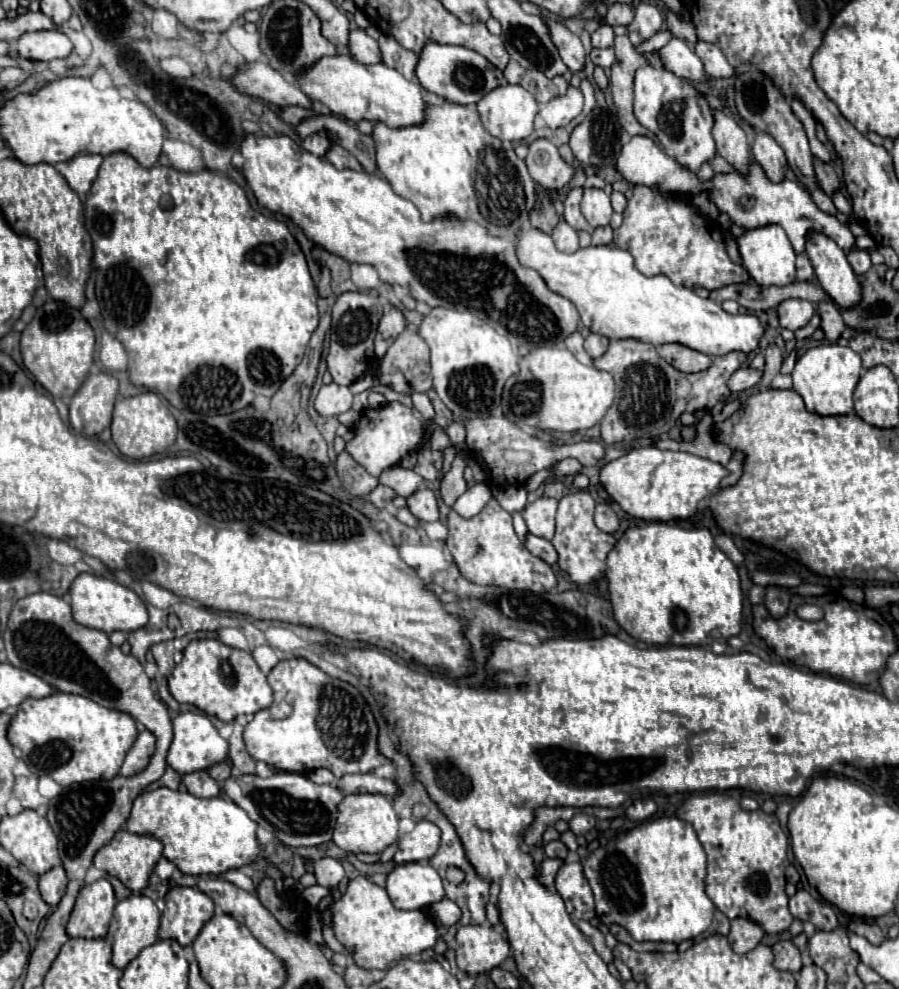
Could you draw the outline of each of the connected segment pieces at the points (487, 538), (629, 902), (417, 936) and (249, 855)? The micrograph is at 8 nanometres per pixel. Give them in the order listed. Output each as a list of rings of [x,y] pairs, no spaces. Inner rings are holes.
[[[490,499],[488,505],[472,519],[464,519],[456,511],[450,511],[446,527],[446,547],[452,553],[458,571],[468,581],[506,589],[526,589],[534,593],[546,593],[556,585],[556,575],[552,567],[542,559],[530,555],[530,551],[514,533],[512,515],[504,511],[496,499]]]
[[[660,817],[640,823],[614,837],[606,847],[592,851],[584,861],[584,875],[594,891],[596,913],[602,921],[618,923],[630,931],[636,941],[682,943],[708,931],[714,915],[714,903],[704,893],[706,853],[694,827],[678,817]]]
[[[368,877],[352,879],[346,893],[332,905],[334,935],[352,953],[362,969],[388,969],[394,961],[432,949],[438,941],[436,923],[422,911],[400,911],[392,905],[384,887],[378,887]]]
[[[166,787],[144,791],[134,801],[126,829],[160,839],[164,857],[186,875],[222,875],[230,869],[254,863],[260,855],[256,837],[258,823],[252,821],[242,807],[222,797],[200,799],[188,791],[172,791]]]

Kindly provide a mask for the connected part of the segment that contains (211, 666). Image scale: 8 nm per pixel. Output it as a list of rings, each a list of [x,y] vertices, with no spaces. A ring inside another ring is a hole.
[[[216,639],[190,641],[184,649],[184,659],[168,677],[168,689],[178,703],[190,703],[210,717],[234,721],[236,715],[254,715],[272,705],[272,689],[266,675],[256,665],[248,651],[230,649]]]

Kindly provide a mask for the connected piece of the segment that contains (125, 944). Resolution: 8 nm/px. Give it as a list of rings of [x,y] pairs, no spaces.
[[[130,895],[116,903],[114,917],[118,921],[118,929],[114,935],[112,963],[118,969],[124,969],[144,947],[158,941],[160,911],[150,897]]]

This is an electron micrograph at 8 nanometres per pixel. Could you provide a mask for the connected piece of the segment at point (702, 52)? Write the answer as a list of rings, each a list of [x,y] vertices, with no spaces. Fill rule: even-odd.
[[[702,39],[696,41],[694,45],[694,53],[702,59],[704,69],[710,77],[732,77],[734,75],[734,67],[728,65],[726,57],[722,55],[722,51],[714,45],[714,43],[706,43]]]

